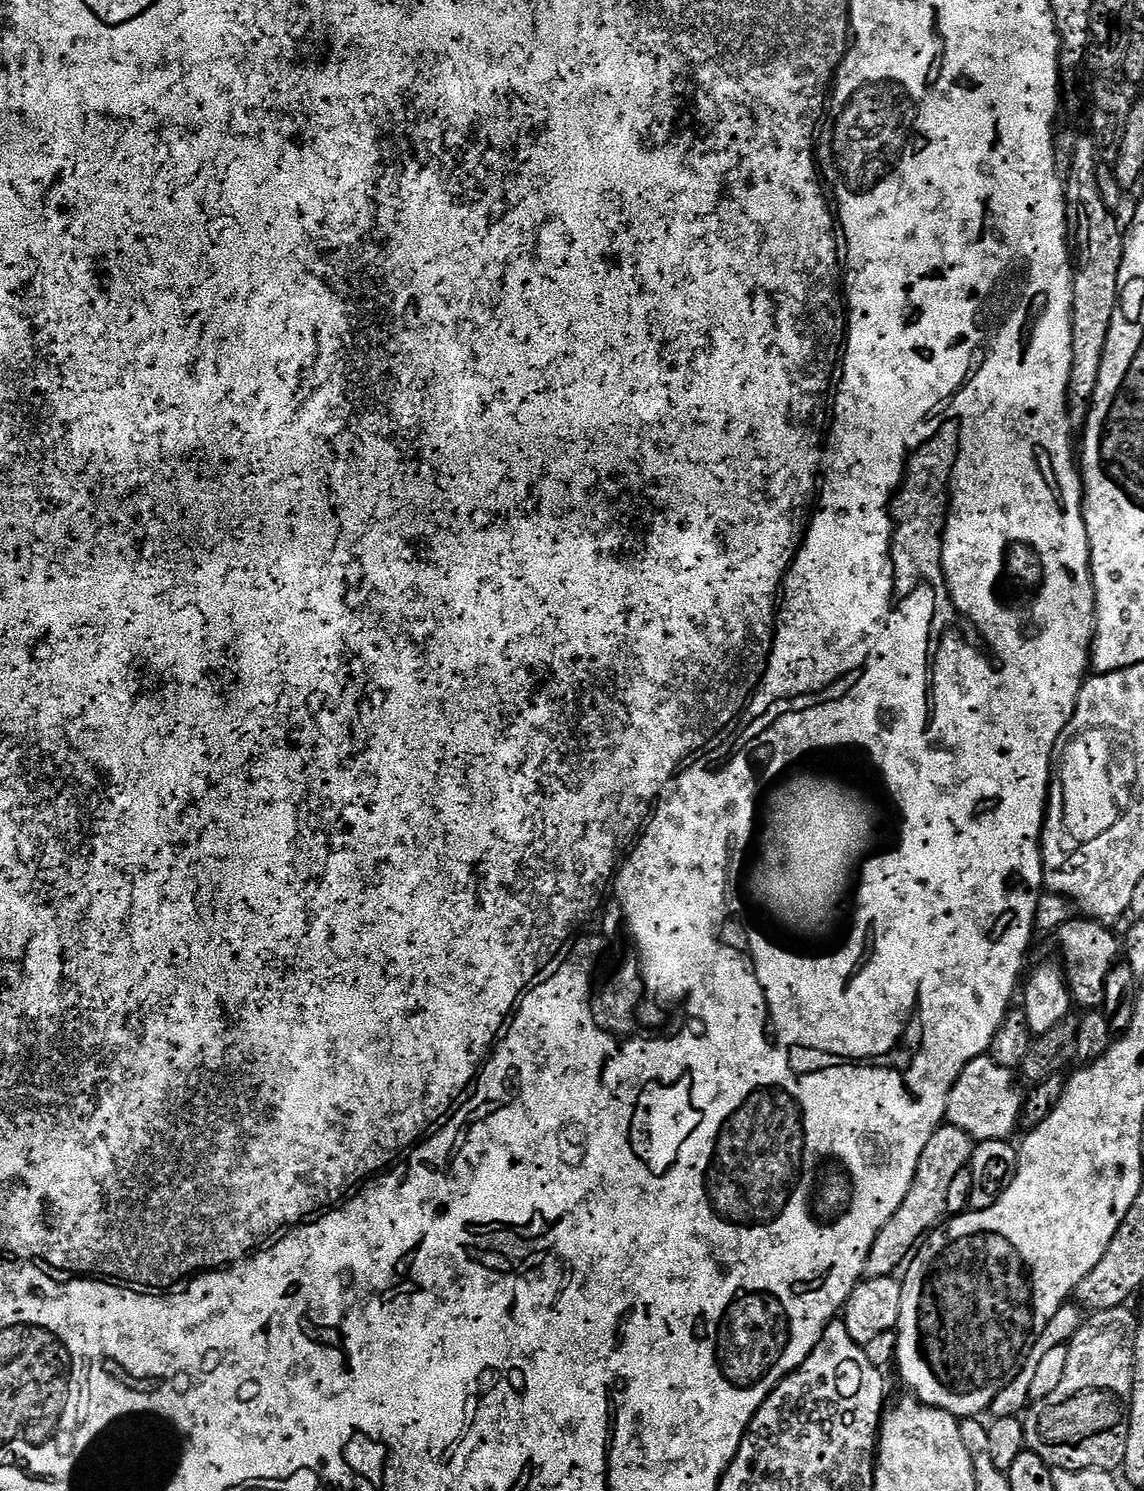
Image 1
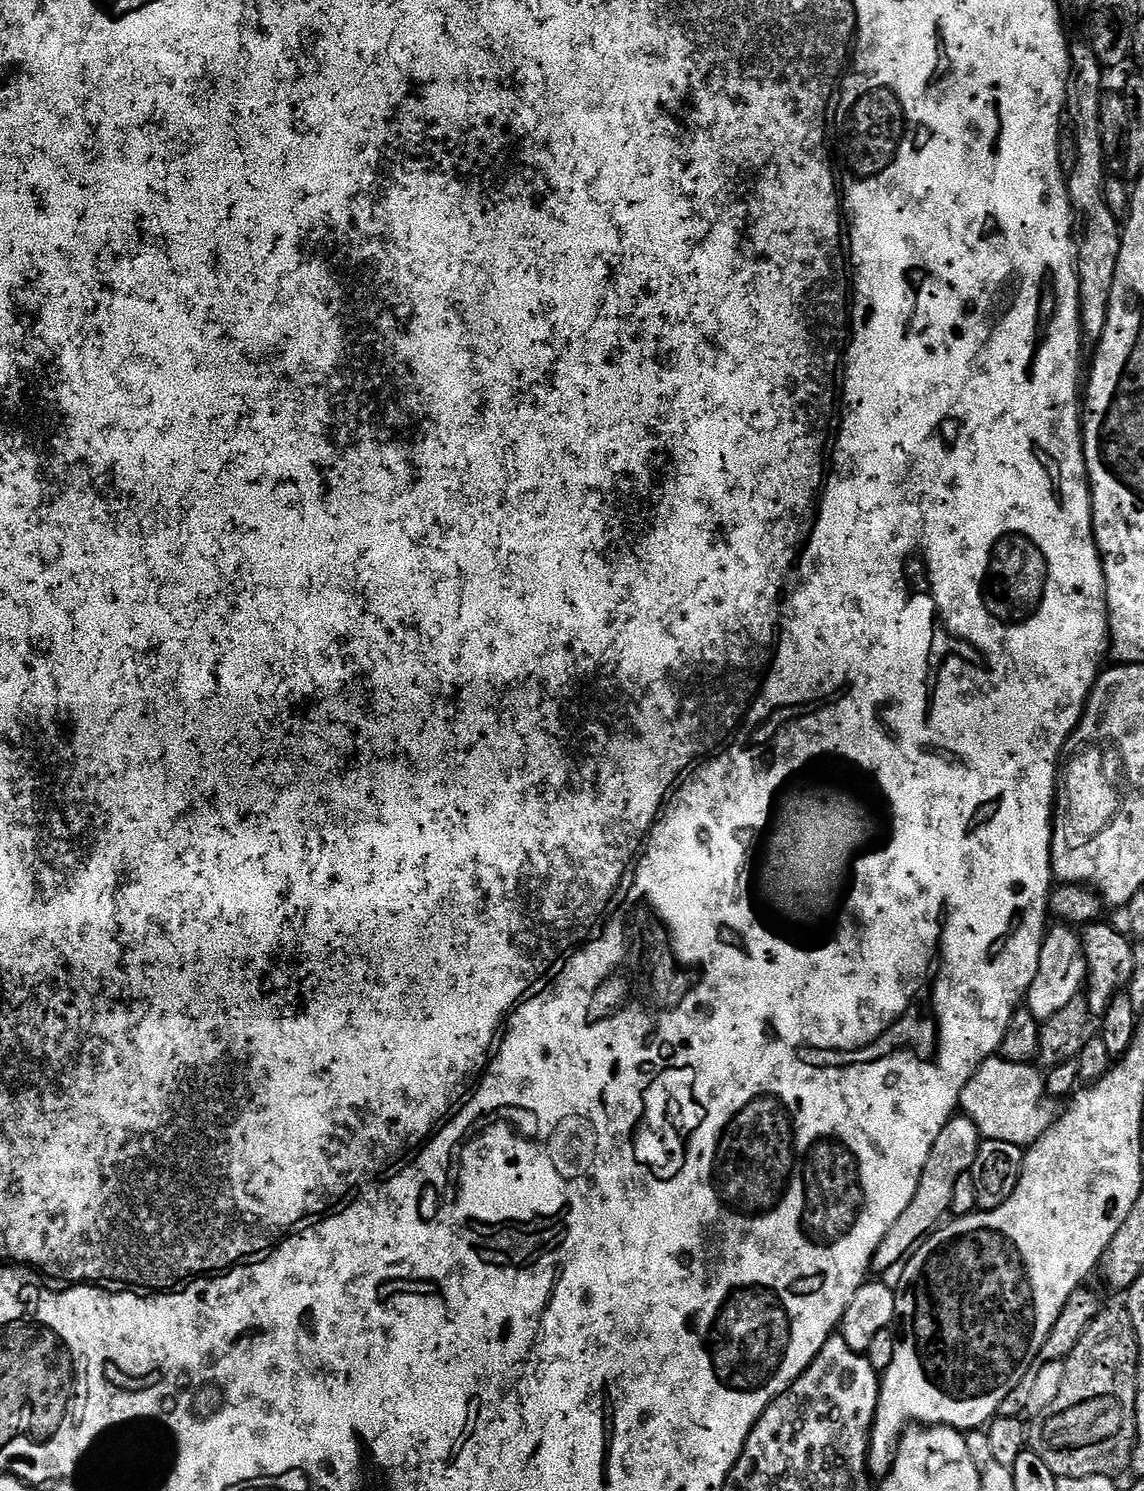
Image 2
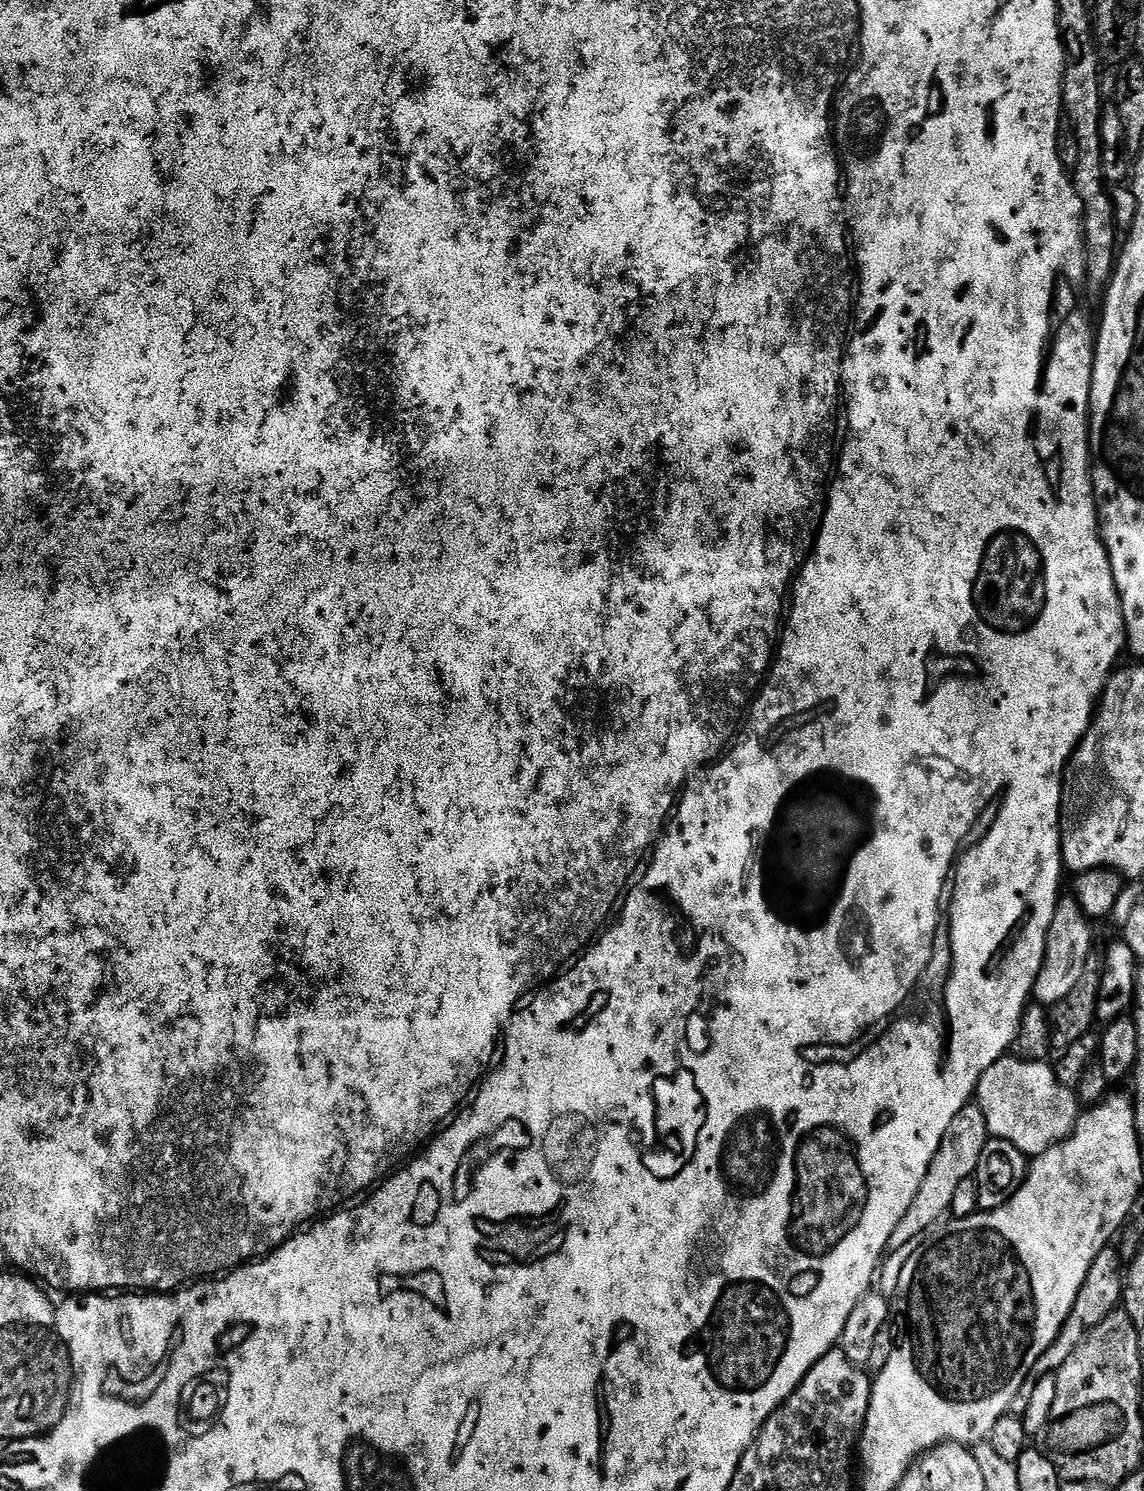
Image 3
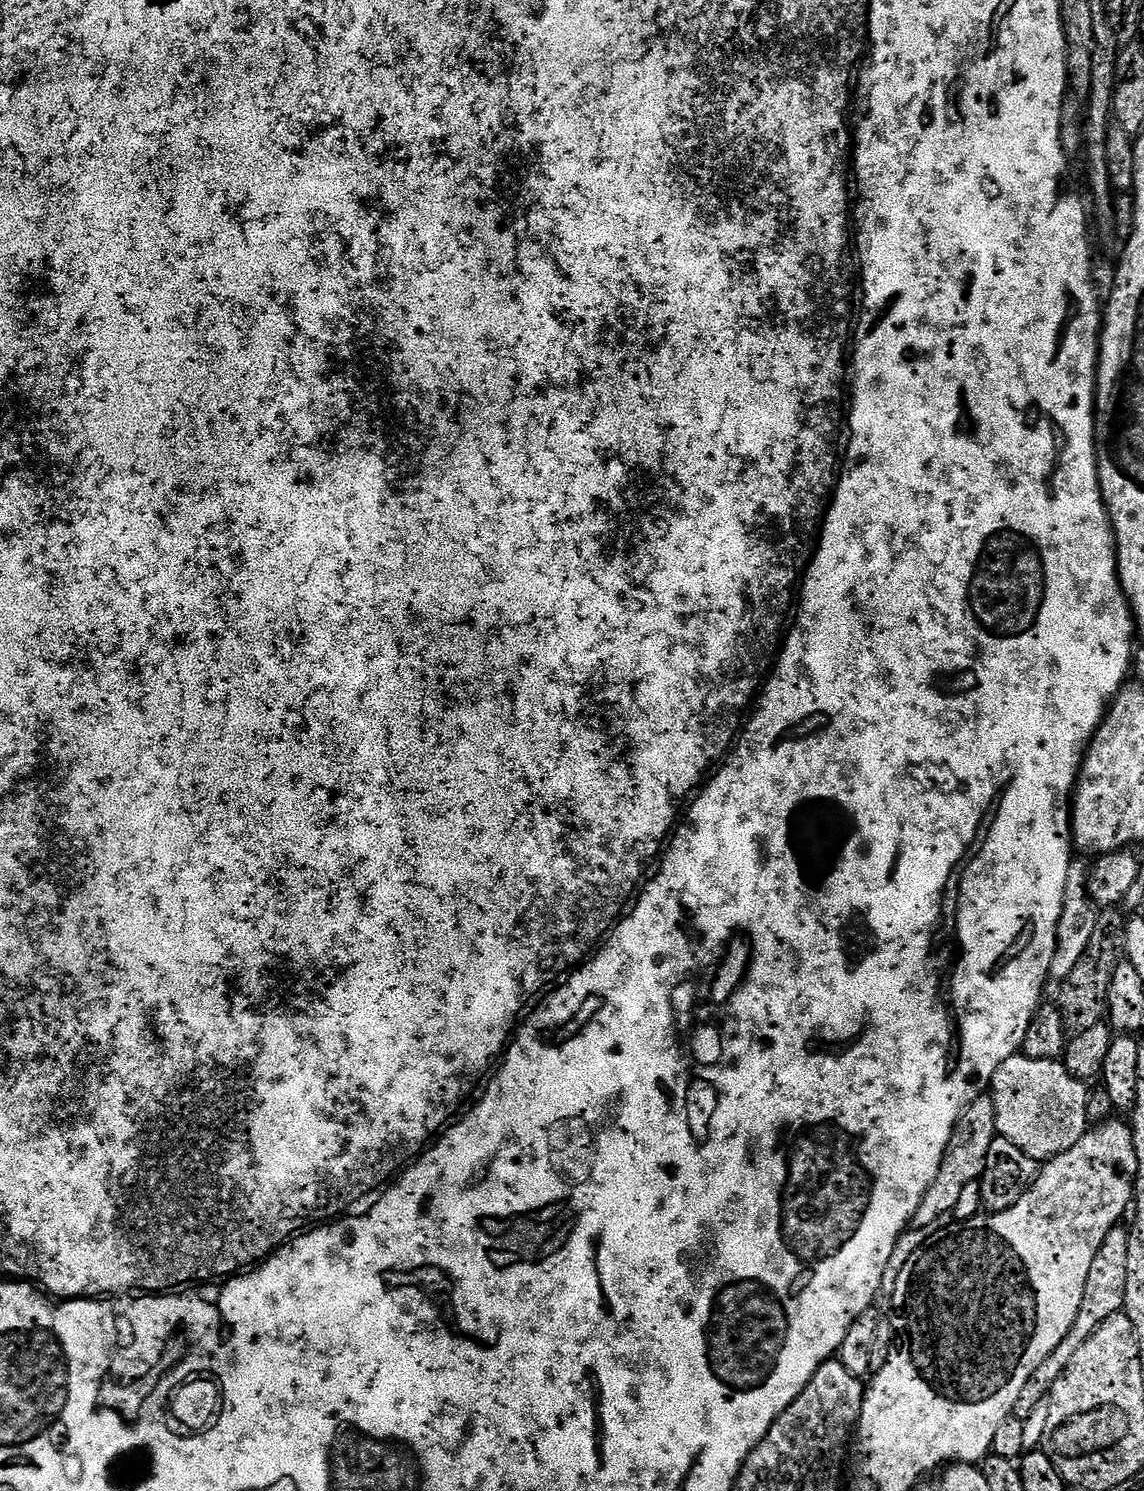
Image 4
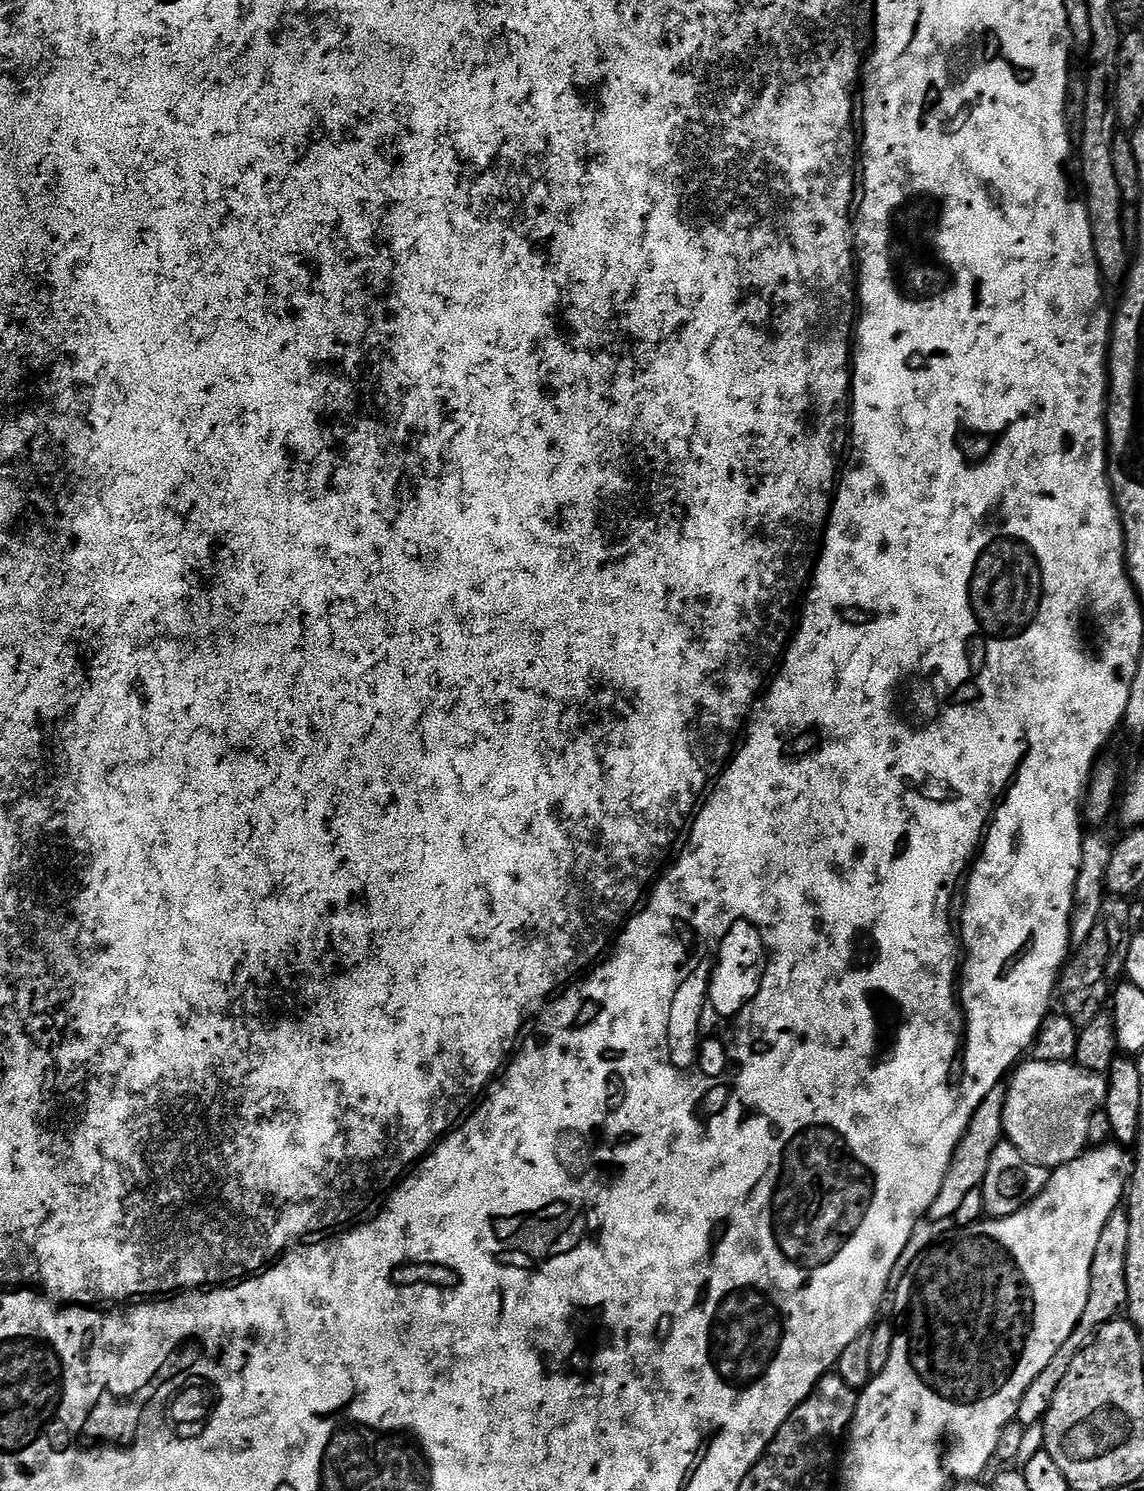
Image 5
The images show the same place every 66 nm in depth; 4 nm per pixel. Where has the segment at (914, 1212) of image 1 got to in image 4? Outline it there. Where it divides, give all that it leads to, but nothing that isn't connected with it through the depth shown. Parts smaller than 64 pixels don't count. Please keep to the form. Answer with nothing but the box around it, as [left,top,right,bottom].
[911,1094,998,1228]

